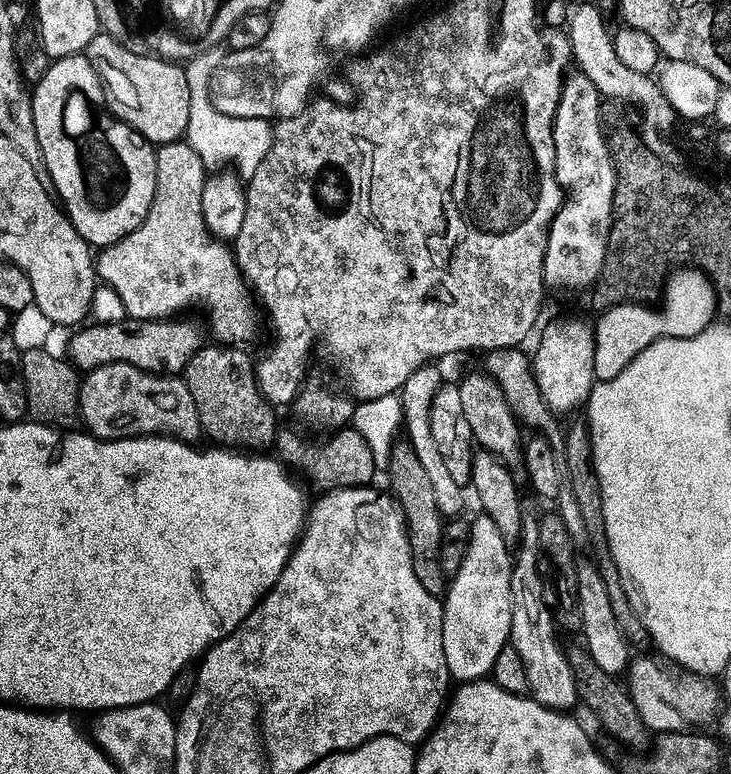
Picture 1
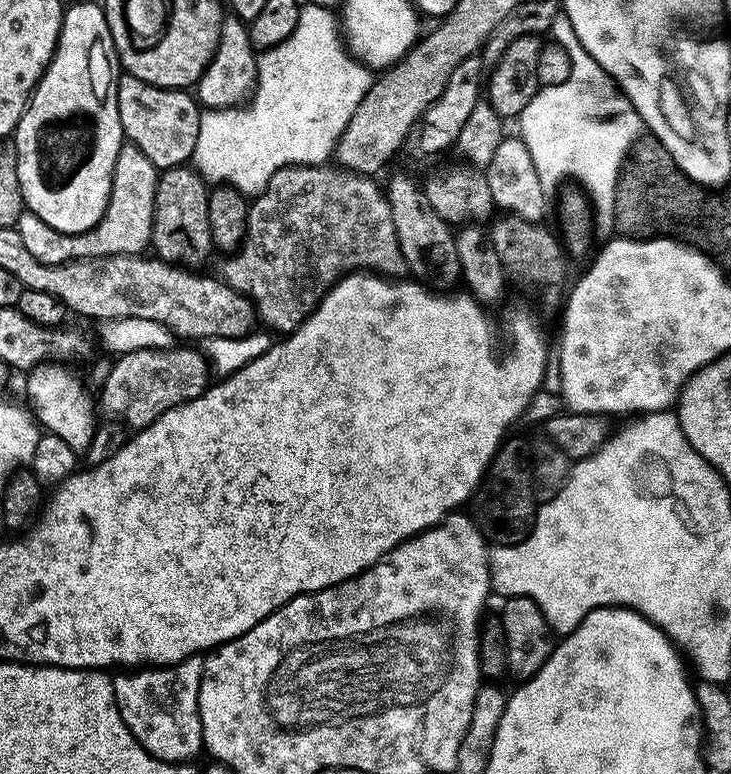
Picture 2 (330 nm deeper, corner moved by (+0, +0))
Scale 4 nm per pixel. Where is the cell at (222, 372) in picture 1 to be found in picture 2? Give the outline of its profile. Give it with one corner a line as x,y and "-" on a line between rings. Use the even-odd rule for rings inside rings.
192,166
169,168
161,175
154,210
151,247
165,264
185,270
200,270
214,256
210,234
209,185

